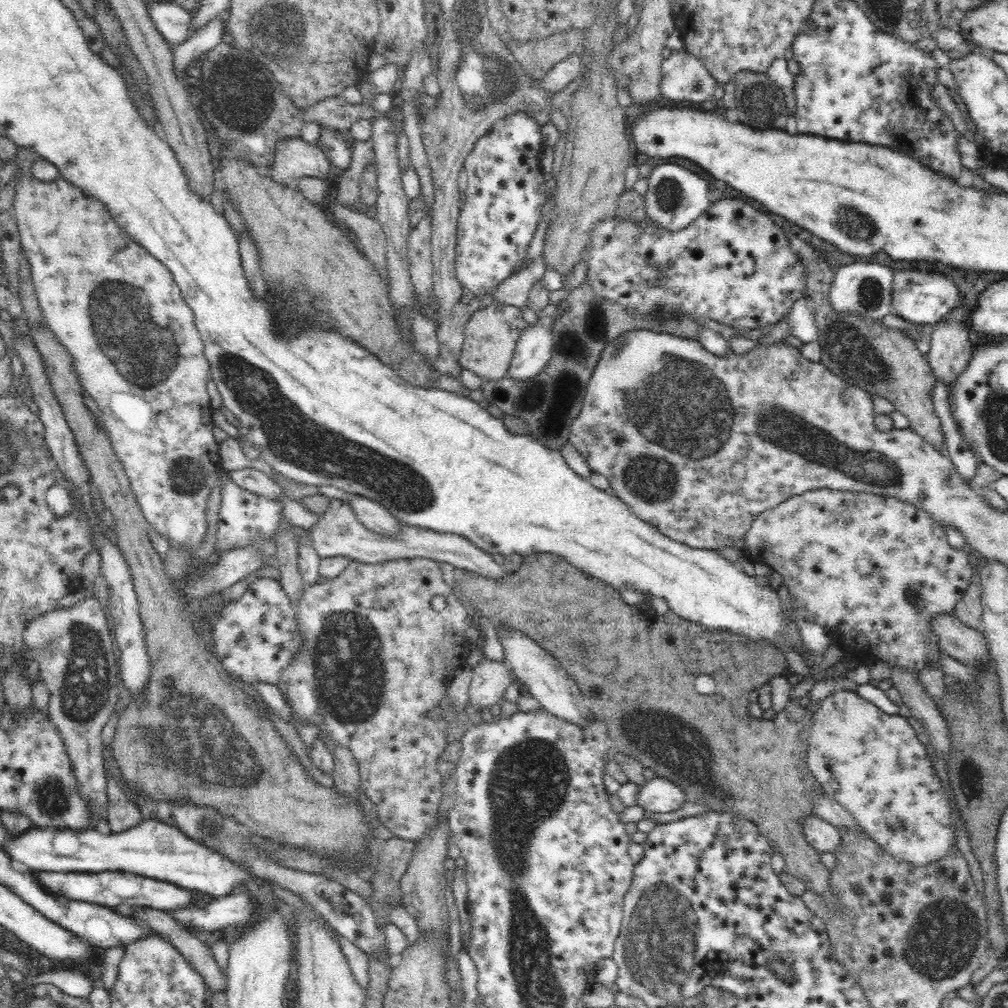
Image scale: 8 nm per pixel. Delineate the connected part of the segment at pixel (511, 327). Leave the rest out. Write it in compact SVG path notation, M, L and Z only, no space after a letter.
M494 299L485 308L479 308L464 328L464 344L460 354L460 367L472 371L481 382L498 381L507 376L515 347L521 332L529 325L523 316L524 309Z

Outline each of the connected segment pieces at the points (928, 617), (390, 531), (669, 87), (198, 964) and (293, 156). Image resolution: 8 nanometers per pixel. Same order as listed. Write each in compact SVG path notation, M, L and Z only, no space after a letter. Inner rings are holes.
M816 488L816 490L808 490L802 494L792 496L788 500L781 502L776 508L765 510L763 513L760 513L752 523L752 526L748 529L748 532L744 535L745 541L745 550L744 555L750 562L762 562L766 563L774 571L779 572L782 575L782 584L786 585L786 588L789 591L790 596L793 596L792 601L794 604L794 609L792 616L798 616L802 619L806 619L808 622L814 622L822 626L828 627L828 635L830 635L830 640L834 640L839 648L844 652L844 657L851 660L852 662L864 662L864 664L874 664L876 660L886 662L890 667L906 667L914 673L920 672L926 665L932 665L932 667L940 667L940 653L944 653L941 648L939 648L939 643L937 642L936 635L933 633L933 628L931 622L935 619L936 616L942 616L942 614L950 614L956 608L956 603L962 598L964 592L968 588L972 578L972 565L968 561L968 554L966 554L962 549L952 548L949 545L947 539L947 532L945 527L943 527L937 520L934 520L925 510L920 510L916 508L913 504L909 502L904 502L895 496L882 496L878 494L870 494L869 492L846 492L845 490L832 490L831 488Z
M354 495L349 499L356 518L368 529L384 536L397 535L402 523L383 505L371 498Z
M685 49L672 51L669 58L663 59L661 73L661 94L663 94L664 98L668 98L672 102L678 102L678 104L686 102L682 106L708 102L714 96L714 90L716 90L718 84L717 80L710 74L710 71L702 64L702 61Z
M140 907L135 910L135 916L140 920L146 920L150 929L164 940L171 942L186 961L203 976L209 990L225 990L226 977L222 975L222 969L214 960L207 939L198 937L165 910Z
M286 138L276 142L273 165L268 175L274 182L284 185L304 176L322 179L327 176L331 166L320 147L301 138Z

